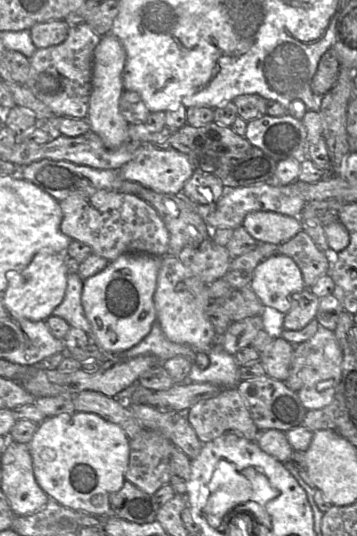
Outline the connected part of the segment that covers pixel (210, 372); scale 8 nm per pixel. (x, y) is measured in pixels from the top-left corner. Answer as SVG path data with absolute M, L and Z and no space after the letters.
M218 341L207 355L209 365L202 370L192 365L187 382L212 383L223 388L236 388L241 380L235 356L227 353Z

